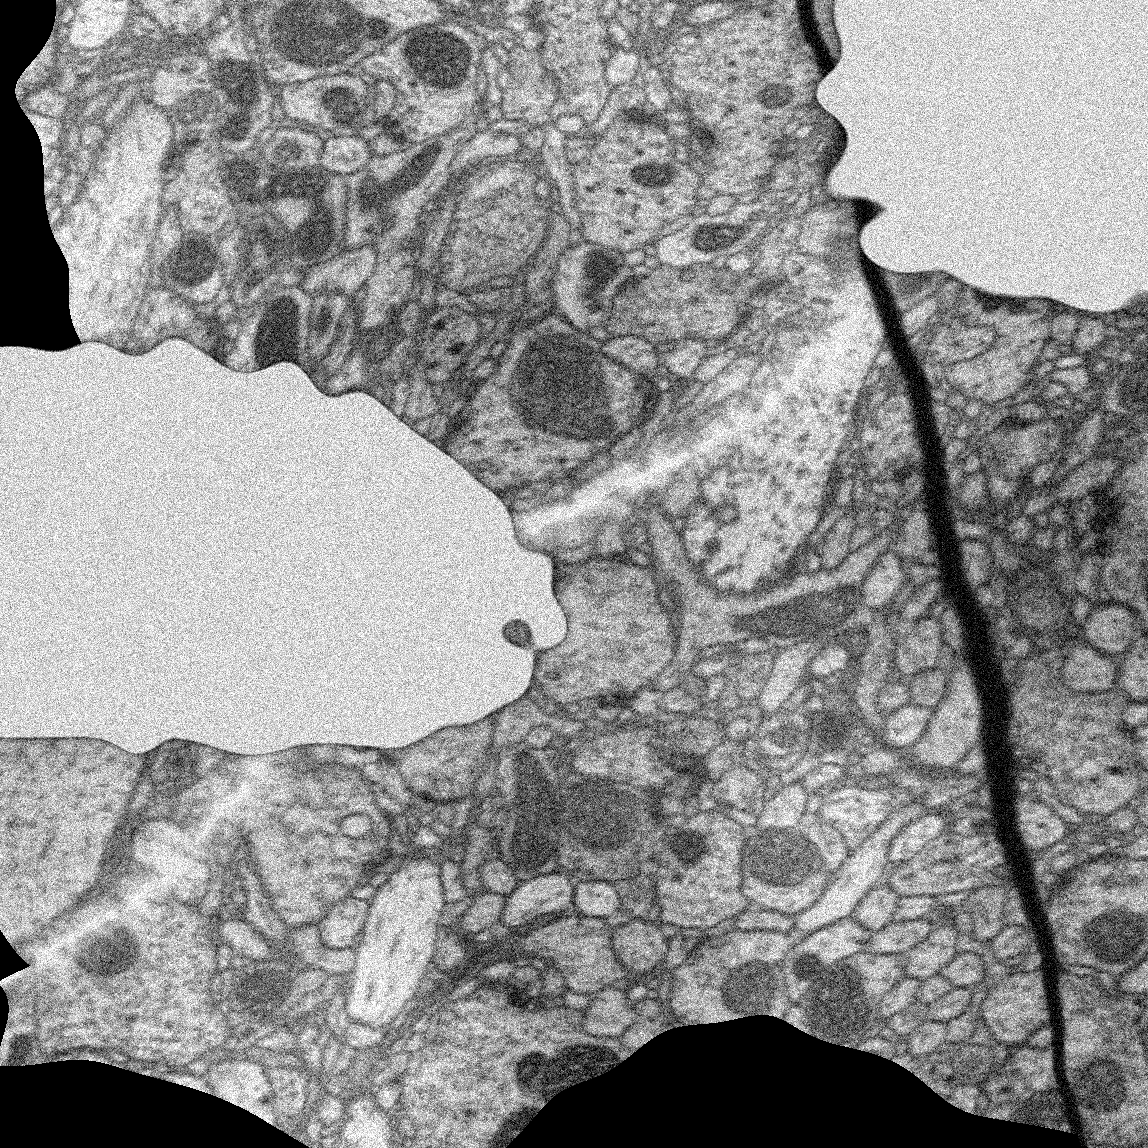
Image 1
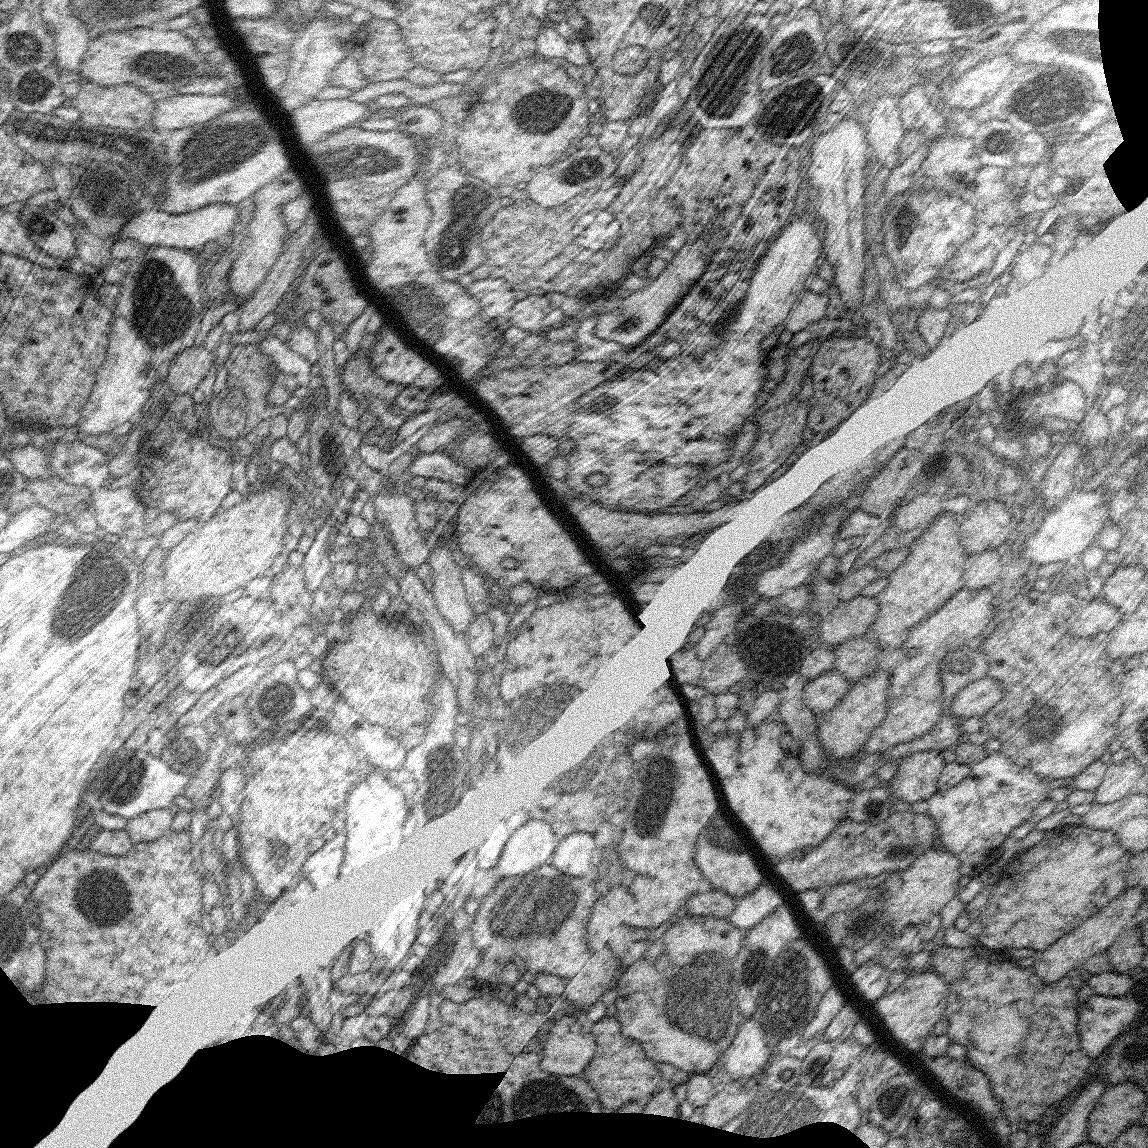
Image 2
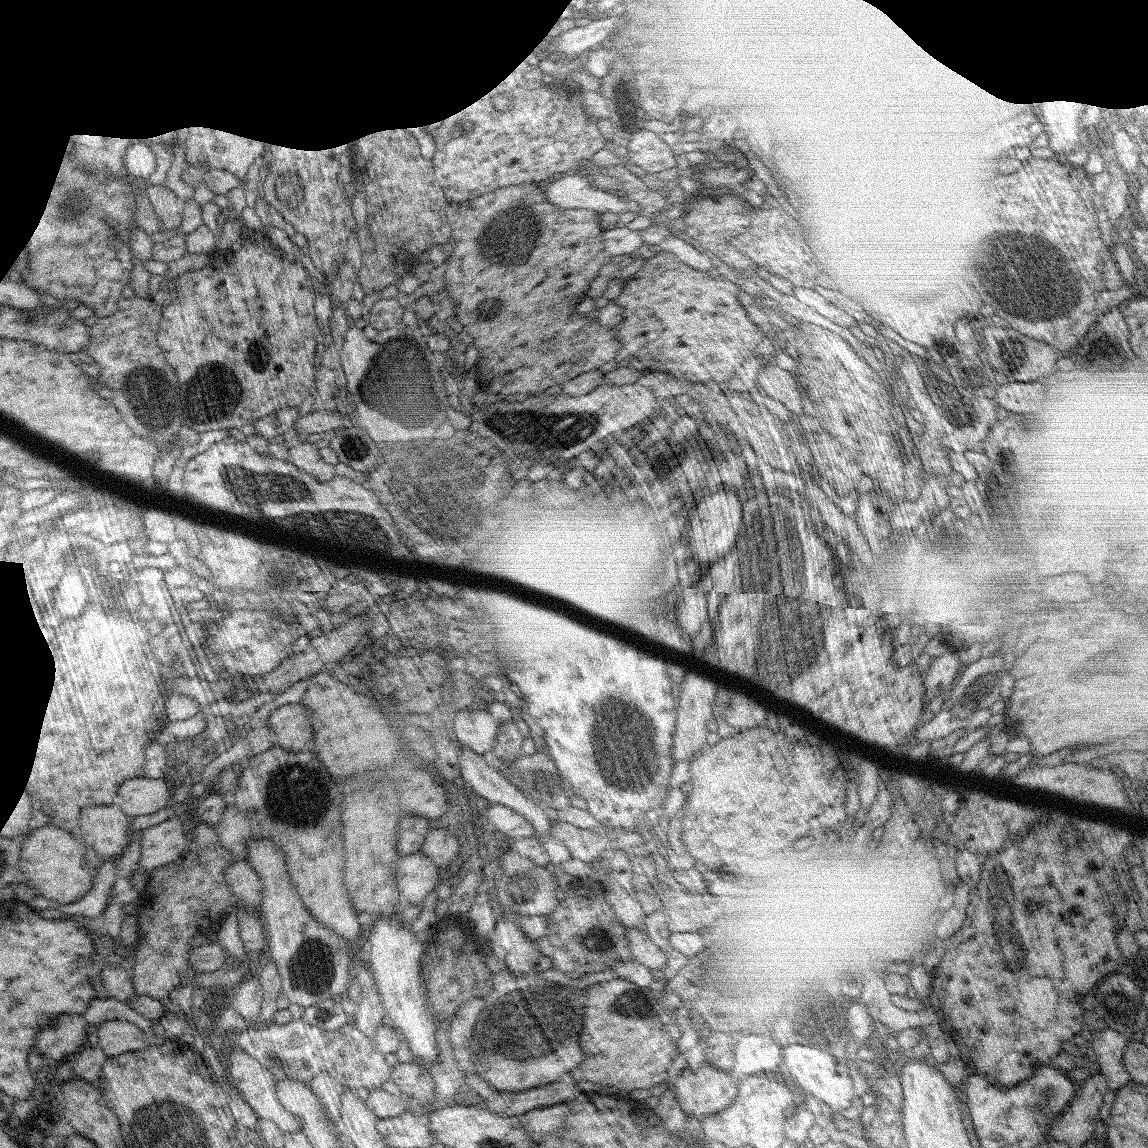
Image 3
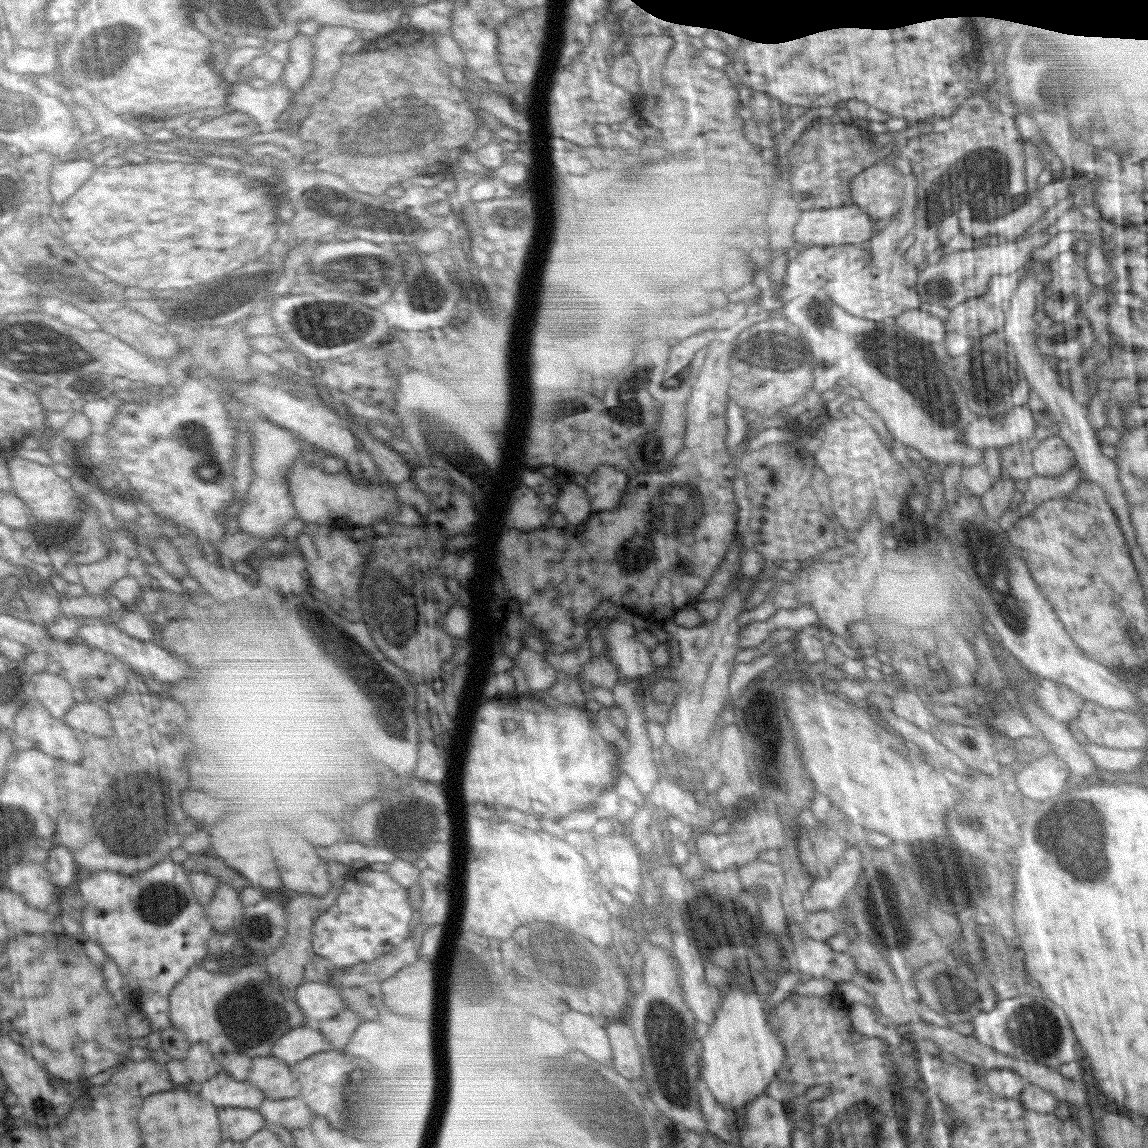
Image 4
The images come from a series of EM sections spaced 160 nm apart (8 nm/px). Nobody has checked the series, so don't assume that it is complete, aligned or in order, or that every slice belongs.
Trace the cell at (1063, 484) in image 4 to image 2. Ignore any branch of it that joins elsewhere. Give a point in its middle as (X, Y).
(8, 236)

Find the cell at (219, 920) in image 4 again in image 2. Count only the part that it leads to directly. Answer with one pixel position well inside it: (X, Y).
(916, 779)

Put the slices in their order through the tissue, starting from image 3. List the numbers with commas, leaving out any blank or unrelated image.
3, 1, 2, 4

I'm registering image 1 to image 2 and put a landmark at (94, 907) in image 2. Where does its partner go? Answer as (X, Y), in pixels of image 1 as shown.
(92, 959)

